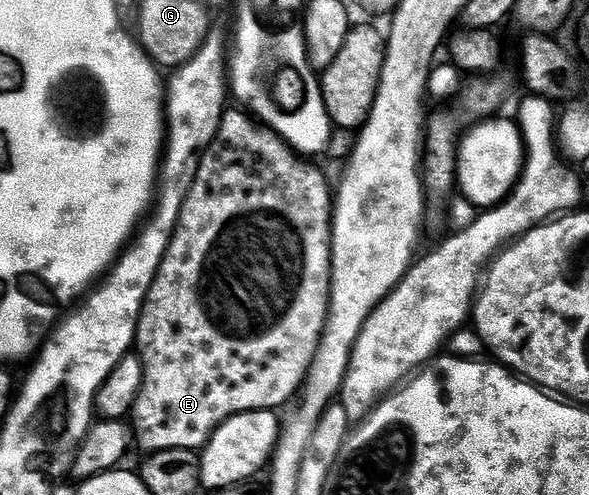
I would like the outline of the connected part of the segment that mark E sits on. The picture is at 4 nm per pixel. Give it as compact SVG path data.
M228 109L224 113L219 131L212 142L211 147L203 153L201 164L197 168L197 176L193 180L193 188L189 188L189 196L185 200L185 204L181 208L181 216L177 220L177 228L171 237L169 248L165 252L165 256L161 260L161 268L157 272L157 276L153 280L153 284L147 293L147 300L143 305L143 311L139 317L139 327L135 333L135 346L137 347L138 359L143 364L143 386L139 389L139 395L133 407L134 427L137 429L137 436L143 440L144 451L154 452L156 450L168 450L169 448L185 448L186 450L198 451L207 445L207 442L214 436L216 430L223 423L228 422L233 416L244 414L250 410L274 410L286 407L287 403L299 393L299 387L307 378L307 373L311 367L311 361L315 359L315 353L319 347L319 337L323 334L323 326L327 322L327 308L331 304L331 220L333 217L333 190L327 187L327 178L321 171L313 166L305 166L304 162L282 138L273 130L268 130L262 122L256 120L252 115L244 112L242 109Z

